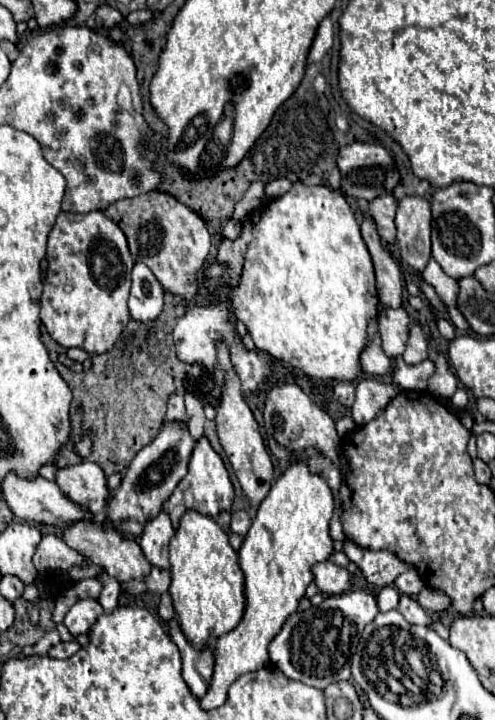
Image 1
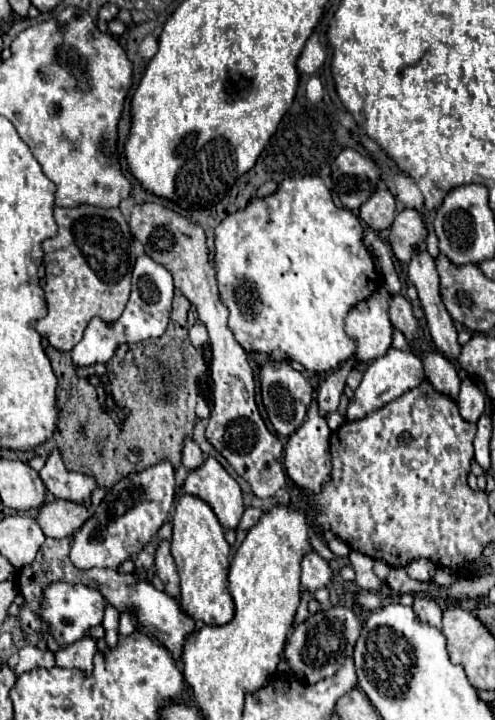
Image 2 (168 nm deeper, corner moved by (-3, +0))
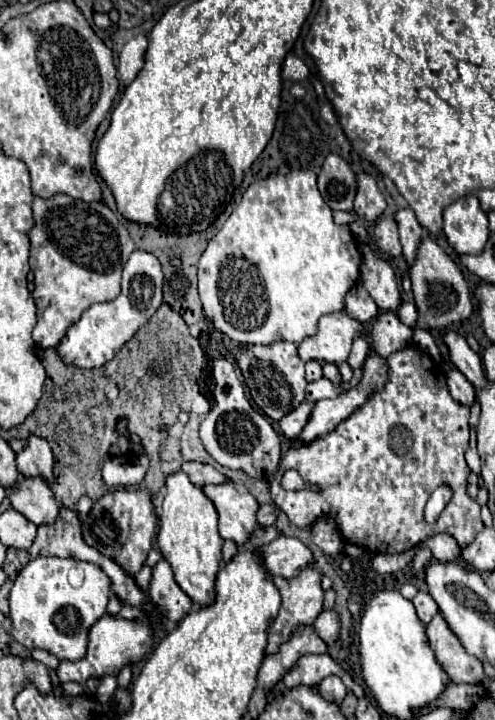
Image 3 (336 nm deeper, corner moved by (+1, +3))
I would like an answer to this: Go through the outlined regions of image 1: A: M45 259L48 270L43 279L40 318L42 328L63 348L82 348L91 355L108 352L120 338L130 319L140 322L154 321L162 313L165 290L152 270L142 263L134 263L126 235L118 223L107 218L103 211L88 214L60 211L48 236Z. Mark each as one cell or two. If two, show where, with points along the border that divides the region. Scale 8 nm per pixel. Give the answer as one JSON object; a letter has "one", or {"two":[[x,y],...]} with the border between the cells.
{"A":{"two":[[135,263],[130,273],[131,283],[127,299],[131,318]]}}

